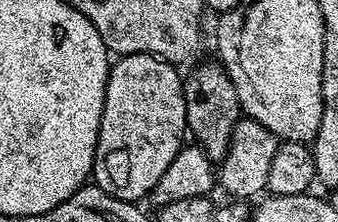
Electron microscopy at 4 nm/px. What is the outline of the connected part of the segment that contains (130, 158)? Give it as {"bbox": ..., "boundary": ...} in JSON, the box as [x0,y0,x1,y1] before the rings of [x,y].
{"bbox":[91,54,187,202],"boundary":[[[127,54],[118,57],[110,65],[109,79],[107,80],[107,88],[105,89],[103,116],[101,117],[101,127],[99,128],[99,136],[97,137],[95,160],[93,161],[93,172],[91,175],[92,181],[103,192],[107,192],[124,202],[137,202],[144,199],[153,191],[155,184],[159,184],[159,176],[163,176],[163,172],[167,172],[167,167],[170,166],[171,160],[175,160],[175,156],[180,152],[187,138],[187,127],[185,125],[185,87],[182,75],[177,75],[177,70],[178,67],[174,63],[167,62],[164,58],[159,58],[155,54]]]}

